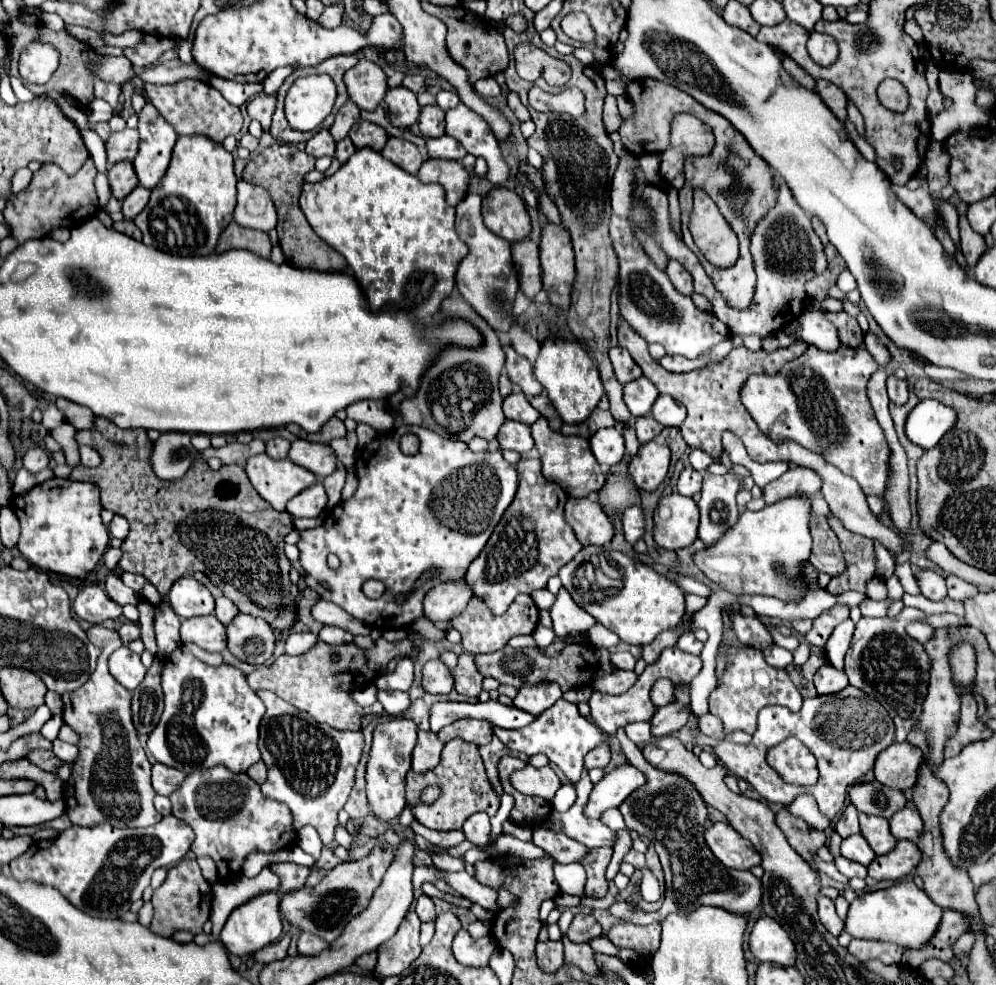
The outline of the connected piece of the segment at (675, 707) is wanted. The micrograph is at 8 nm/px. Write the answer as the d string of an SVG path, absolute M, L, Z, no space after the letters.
M690 685L674 687L674 701L666 707L660 707L652 717L652 735L662 737L678 731L686 725L690 717Z

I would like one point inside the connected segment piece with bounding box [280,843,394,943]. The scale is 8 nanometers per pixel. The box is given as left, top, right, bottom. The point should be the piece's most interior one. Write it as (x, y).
(323, 910)

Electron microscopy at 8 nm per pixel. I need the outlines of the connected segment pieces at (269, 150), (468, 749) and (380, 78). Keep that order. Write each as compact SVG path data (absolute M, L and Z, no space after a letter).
M276 143L272 147L266 147L260 155L256 155L244 169L242 179L248 183L256 183L268 191L272 197L276 209L278 209L278 237L280 237L280 247L286 257L286 261L294 267L312 267L320 271L342 271L346 267L346 259L334 251L334 263L332 263L332 247L326 245L308 225L300 205L298 197L304 185L304 175L314 169L314 157L300 151L296 145L290 143Z
M452 739L444 745L442 755L440 755L440 763L426 773L414 773L408 771L408 781L406 781L406 799L408 803L418 803L418 795L424 787L428 785L440 785L442 787L442 795L438 801L434 801L432 805L418 805L414 807L414 817L430 827L430 829L440 829L440 831L448 831L448 829L460 829L462 823L478 811L488 813L490 817L496 815L498 807L500 807L500 797L494 791L492 783L486 777L484 771L484 763L482 757L478 753L478 747L474 743L466 743L460 739Z
M360 59L356 67L348 69L344 83L350 101L354 101L364 111L374 111L388 89L384 71L368 59Z

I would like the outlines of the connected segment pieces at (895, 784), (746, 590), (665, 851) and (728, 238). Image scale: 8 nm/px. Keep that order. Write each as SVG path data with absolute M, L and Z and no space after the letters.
M894 741L890 747L878 753L874 763L876 781L890 789L912 789L916 783L916 771L922 763L922 751L912 743Z
M804 497L782 499L752 513L744 511L736 527L728 527L712 545L692 553L694 565L718 587L732 595L774 595L778 599L800 599L806 589L798 581L798 565L808 561L812 537L808 531L810 501Z
M624 728L616 731L616 737L622 745L622 751L628 763L638 767L646 775L646 783L628 795L628 799L620 805L620 813L624 815L624 823L628 829L636 831L642 837L648 837L656 853L660 857L664 879L666 879L666 893L664 903L656 912L645 912L628 901L616 902L608 911L622 920L635 925L662 923L670 913L692 913L696 907L712 905L736 915L750 915L762 899L762 883L750 871L736 871L724 867L704 843L704 819L706 819L706 803L696 793L696 789L680 775L664 773L652 767L640 753L640 749L630 743Z
M694 189L694 213L690 223L692 237L702 255L720 269L732 267L738 259L738 239L730 223L720 215L716 203L702 191Z

